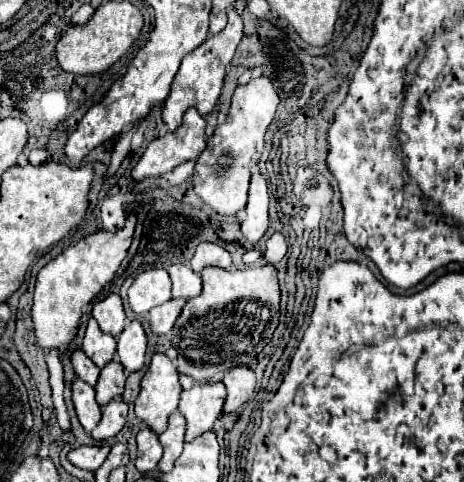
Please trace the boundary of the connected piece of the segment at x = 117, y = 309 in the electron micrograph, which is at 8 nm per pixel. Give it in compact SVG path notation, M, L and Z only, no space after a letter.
M110 294L108 298L94 304L94 320L100 324L100 330L112 336L118 336L126 326L126 314L120 294Z

